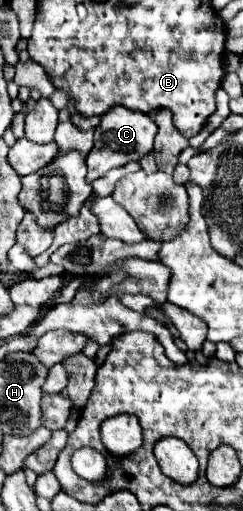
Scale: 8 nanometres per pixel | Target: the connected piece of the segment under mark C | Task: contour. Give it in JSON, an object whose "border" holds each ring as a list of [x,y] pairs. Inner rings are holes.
{"border":[[[124,106],[110,108],[102,116],[100,126],[96,128],[96,144],[90,152],[90,158],[86,156],[86,166],[88,166],[86,182],[94,182],[96,178],[104,176],[112,168],[124,166],[128,162],[138,162],[140,158],[144,158],[154,146],[156,132],[158,132],[158,128],[156,128],[154,120],[148,114],[134,112],[134,110],[128,110]]]}

